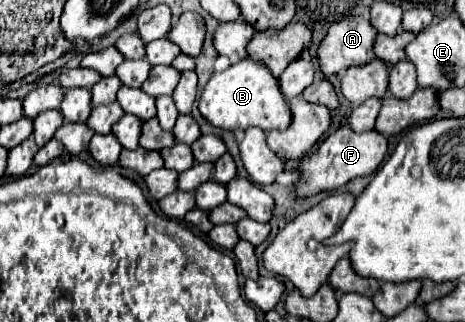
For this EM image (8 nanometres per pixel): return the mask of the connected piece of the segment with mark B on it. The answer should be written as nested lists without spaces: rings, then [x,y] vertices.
[[[251,57],[211,75],[199,99],[199,111],[211,125],[229,131],[247,127],[261,127],[265,131],[287,129],[293,117],[289,111],[289,101],[279,87],[279,79],[265,63],[253,61]]]

